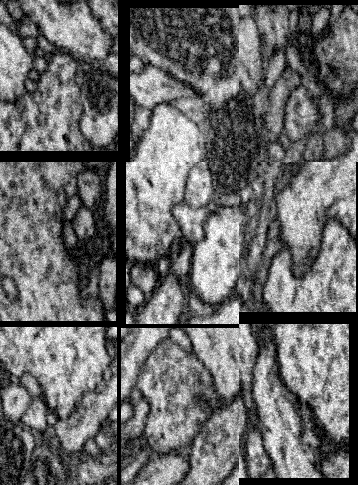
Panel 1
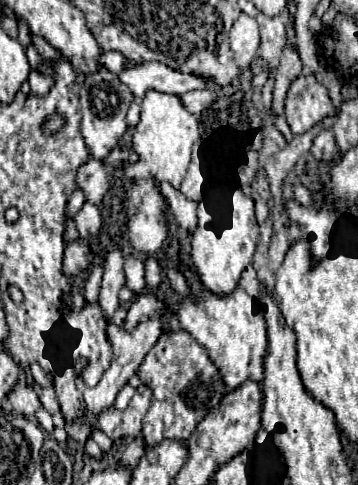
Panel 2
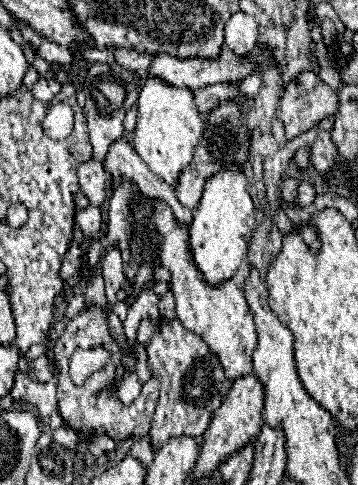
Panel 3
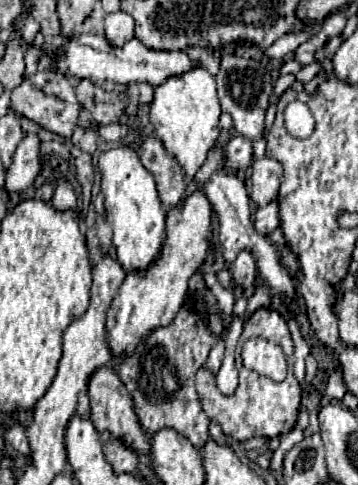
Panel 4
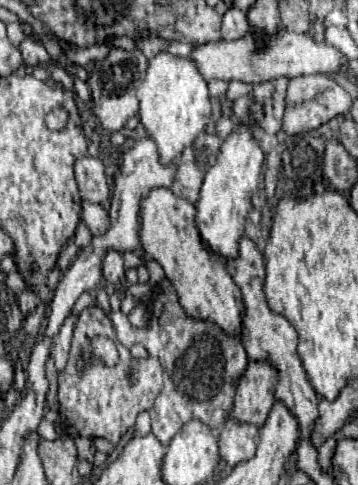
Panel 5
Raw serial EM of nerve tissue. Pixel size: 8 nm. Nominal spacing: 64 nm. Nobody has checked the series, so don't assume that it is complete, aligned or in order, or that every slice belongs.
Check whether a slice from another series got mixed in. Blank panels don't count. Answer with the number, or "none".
none

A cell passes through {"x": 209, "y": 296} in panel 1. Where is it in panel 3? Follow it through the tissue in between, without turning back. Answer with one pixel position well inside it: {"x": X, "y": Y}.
{"x": 219, "y": 236}

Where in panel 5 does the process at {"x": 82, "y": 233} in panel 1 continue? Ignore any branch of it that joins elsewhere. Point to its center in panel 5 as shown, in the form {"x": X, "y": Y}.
{"x": 94, "y": 215}

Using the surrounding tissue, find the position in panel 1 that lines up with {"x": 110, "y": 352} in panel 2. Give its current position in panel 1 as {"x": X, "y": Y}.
{"x": 111, "y": 354}

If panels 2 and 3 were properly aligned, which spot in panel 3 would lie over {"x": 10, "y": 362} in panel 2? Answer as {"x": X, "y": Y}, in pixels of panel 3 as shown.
{"x": 7, "y": 361}

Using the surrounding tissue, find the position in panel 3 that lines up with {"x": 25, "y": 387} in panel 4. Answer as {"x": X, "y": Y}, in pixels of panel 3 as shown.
{"x": 332, "y": 387}

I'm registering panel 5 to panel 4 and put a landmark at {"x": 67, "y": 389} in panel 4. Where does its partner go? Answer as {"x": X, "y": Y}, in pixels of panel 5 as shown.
{"x": 290, "y": 389}

